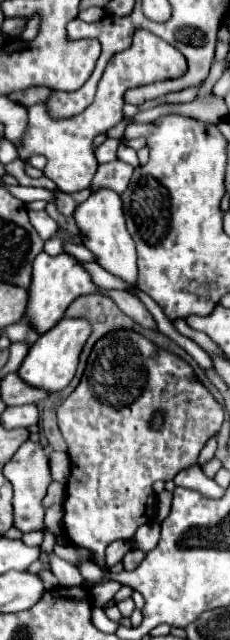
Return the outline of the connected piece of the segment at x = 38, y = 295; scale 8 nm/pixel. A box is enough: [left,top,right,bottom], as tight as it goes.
[25,252,101,334]

